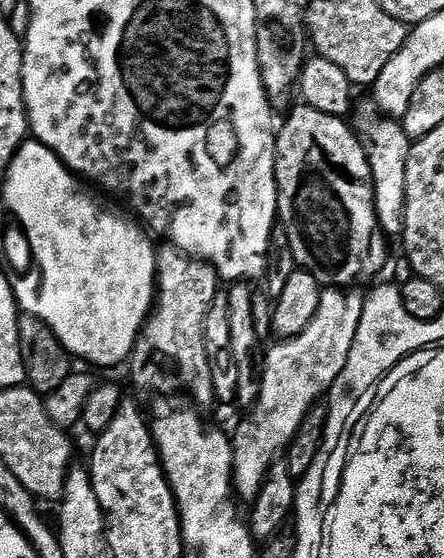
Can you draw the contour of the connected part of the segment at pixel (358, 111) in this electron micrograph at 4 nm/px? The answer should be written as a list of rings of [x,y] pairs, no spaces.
[[[366,100],[353,107],[352,129],[362,141],[366,149],[368,164],[372,168],[374,181],[374,207],[378,217],[378,225],[387,236],[401,235],[406,215],[406,169],[412,140],[402,131],[402,123],[396,118],[387,118],[381,113],[373,101]]]

